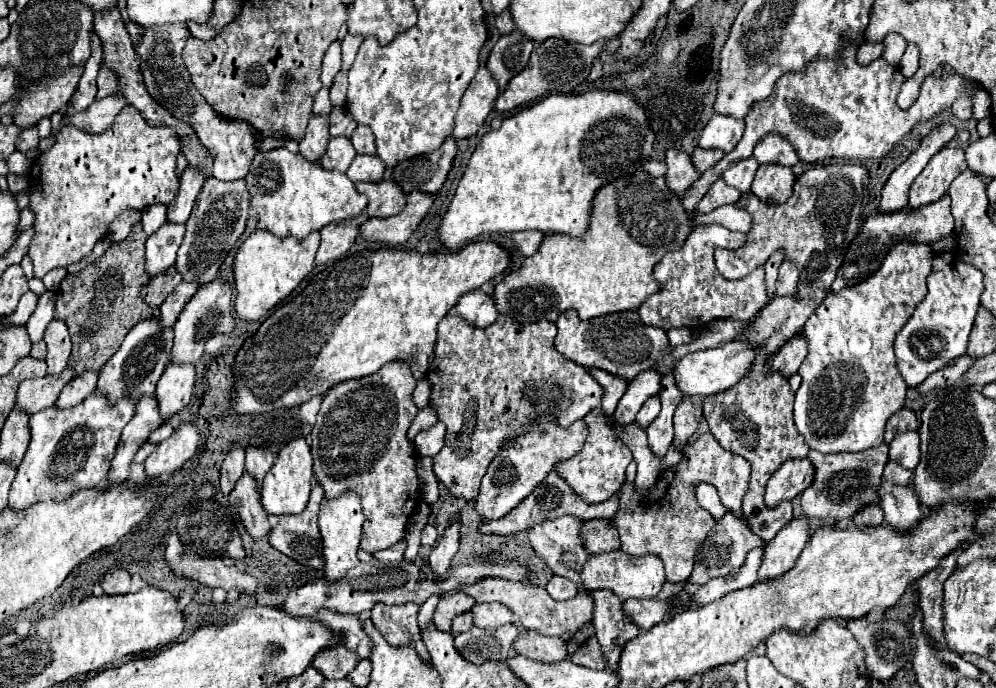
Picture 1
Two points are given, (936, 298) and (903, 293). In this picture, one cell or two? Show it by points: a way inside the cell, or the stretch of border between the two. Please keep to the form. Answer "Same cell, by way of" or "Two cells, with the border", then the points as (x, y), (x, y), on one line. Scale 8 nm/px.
Two cells, with the border (894, 347), (894, 340), (898, 332), (910, 320), (914, 310), (926, 297), (927, 277), (931, 272), (932, 262), (936, 254)

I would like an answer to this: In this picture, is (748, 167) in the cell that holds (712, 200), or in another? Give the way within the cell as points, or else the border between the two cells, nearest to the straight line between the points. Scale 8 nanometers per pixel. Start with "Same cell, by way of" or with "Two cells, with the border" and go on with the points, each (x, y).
Two cells, with the border (722, 178), (724, 179), (724, 182), (728, 184), (728, 186), (732, 186), (732, 188), (737, 188), (741, 193)

